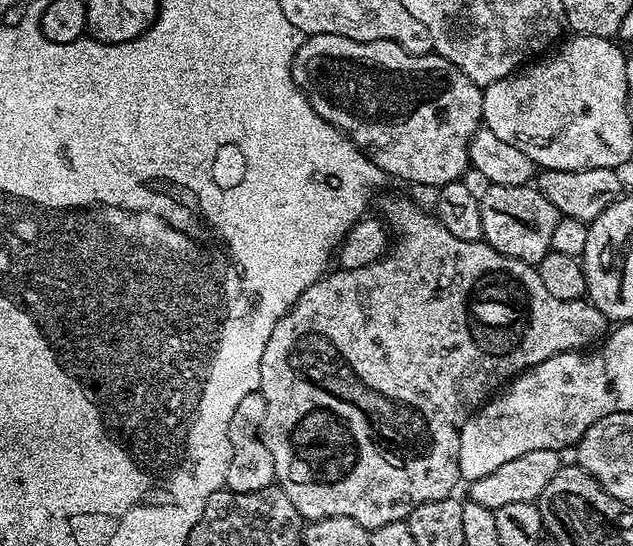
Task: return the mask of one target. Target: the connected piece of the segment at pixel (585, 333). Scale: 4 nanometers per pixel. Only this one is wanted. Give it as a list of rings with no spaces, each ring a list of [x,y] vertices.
[[[388,196],[381,202],[380,208],[384,211],[382,216],[386,221],[387,227],[394,233],[395,239],[397,236],[400,241],[398,241],[397,244],[395,241],[395,243],[391,245],[388,255],[382,257],[382,259],[376,260],[372,264],[367,264],[361,268],[329,271],[327,274],[321,276],[318,282],[314,282],[302,293],[298,298],[298,302],[294,302],[294,306],[291,310],[274,326],[274,334],[270,334],[270,342],[266,342],[266,350],[262,350],[259,390],[266,398],[266,418],[262,418],[260,437],[262,438],[262,442],[266,442],[266,450],[270,450],[270,458],[274,458],[276,484],[286,494],[286,498],[290,498],[290,502],[294,502],[294,510],[298,510],[298,514],[301,518],[308,522],[321,520],[322,518],[354,518],[354,522],[362,522],[362,526],[369,530],[377,528],[378,526],[386,526],[386,522],[407,520],[415,508],[422,506],[422,502],[449,499],[449,497],[455,493],[452,491],[455,490],[456,484],[459,485],[461,483],[460,467],[458,466],[460,431],[464,423],[472,417],[472,413],[481,407],[497,389],[507,385],[509,381],[519,376],[520,373],[527,372],[529,368],[533,368],[536,364],[546,362],[546,358],[550,358],[551,356],[557,356],[563,352],[578,352],[587,349],[589,346],[603,341],[610,328],[610,321],[604,317],[602,310],[598,310],[587,299],[559,300],[558,298],[554,298],[554,294],[550,294],[550,290],[546,290],[546,286],[542,283],[542,278],[537,274],[533,265],[527,264],[525,260],[510,258],[506,254],[494,250],[490,245],[484,243],[483,239],[466,242],[462,238],[454,238],[454,234],[450,234],[450,230],[446,230],[446,226],[442,226],[442,222],[437,220],[431,211],[423,212],[422,209],[415,208],[406,197]]]

